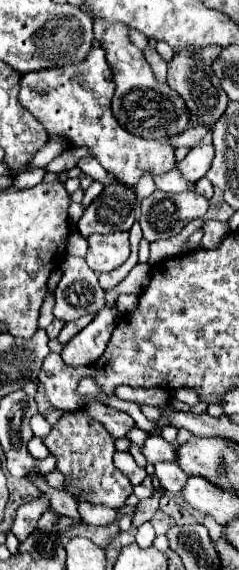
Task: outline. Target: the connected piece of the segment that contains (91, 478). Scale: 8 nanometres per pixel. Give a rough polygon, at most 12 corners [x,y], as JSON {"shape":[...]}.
{"shape":[[66,412],[44,442],[68,490],[114,510],[132,494],[112,464],[114,438]]}

